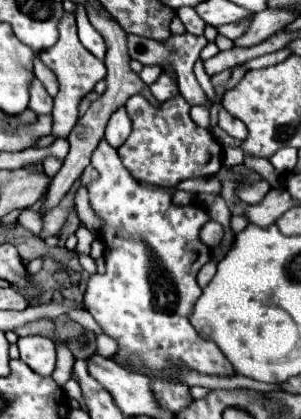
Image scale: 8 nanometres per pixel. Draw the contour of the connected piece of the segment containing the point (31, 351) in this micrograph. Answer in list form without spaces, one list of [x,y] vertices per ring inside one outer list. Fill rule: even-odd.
[[[23,336],[17,342],[21,360],[39,376],[51,376],[55,370],[55,344],[45,336]]]

